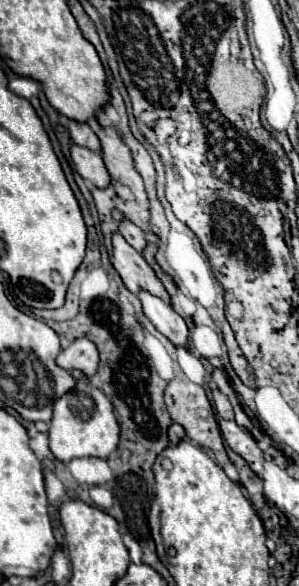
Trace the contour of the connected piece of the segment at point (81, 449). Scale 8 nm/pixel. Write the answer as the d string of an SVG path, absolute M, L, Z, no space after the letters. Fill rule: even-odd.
M73 371L77 379L75 391L65 393L53 407L53 419L49 423L49 449L61 463L69 463L75 457L101 457L107 459L119 443L119 425L113 415L113 405L107 395L95 389L79 371ZM83 395L89 395L93 403L79 403Z

